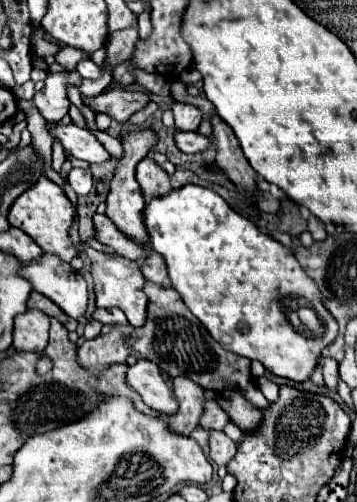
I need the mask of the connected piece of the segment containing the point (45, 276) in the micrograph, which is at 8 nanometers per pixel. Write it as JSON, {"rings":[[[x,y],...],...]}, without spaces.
{"rings":[[[45,254],[43,260],[27,264],[21,276],[33,284],[33,290],[51,298],[67,316],[81,320],[87,312],[87,282],[67,262],[55,254]]]}

